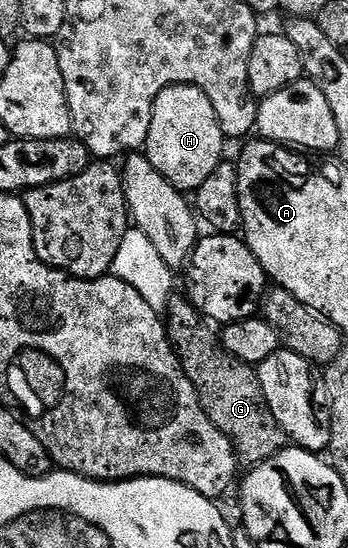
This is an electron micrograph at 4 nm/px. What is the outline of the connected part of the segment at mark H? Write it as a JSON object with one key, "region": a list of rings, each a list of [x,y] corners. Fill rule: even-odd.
{"region":[[[168,85],[155,99],[155,107],[151,111],[151,131],[147,131],[147,143],[144,147],[145,158],[171,183],[176,189],[182,191],[196,191],[215,167],[223,164],[221,157],[225,153],[227,138],[225,132],[219,127],[219,119],[215,115],[215,107],[211,107],[211,99],[199,91],[194,85]]]}

